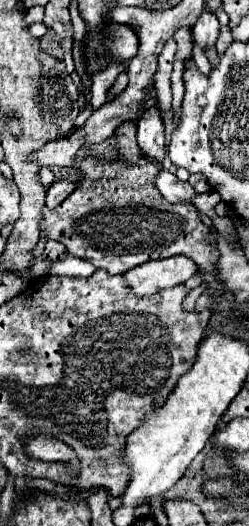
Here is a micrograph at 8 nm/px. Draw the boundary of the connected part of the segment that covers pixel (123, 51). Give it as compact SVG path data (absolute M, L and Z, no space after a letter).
M107 21L83 39L85 73L91 79L111 63L129 63L139 51L139 37L131 25Z

